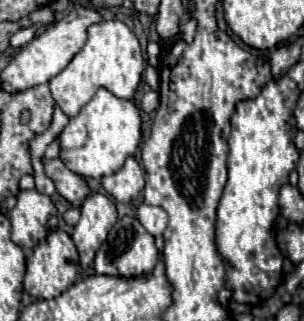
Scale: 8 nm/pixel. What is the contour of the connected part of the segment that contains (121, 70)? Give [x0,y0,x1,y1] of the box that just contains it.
[49,21,145,117]

